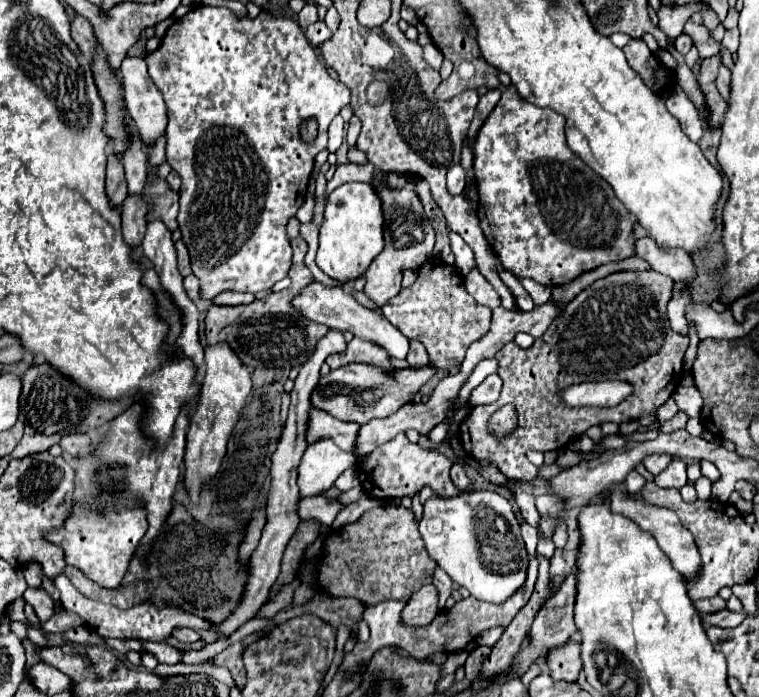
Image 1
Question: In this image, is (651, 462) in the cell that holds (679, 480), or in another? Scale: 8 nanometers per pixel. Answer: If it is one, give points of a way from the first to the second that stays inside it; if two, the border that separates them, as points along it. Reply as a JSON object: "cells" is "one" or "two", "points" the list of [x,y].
{"cells":"two","points":[[654,475],[658,475],[660,474],[660,472],[663,472],[672,463],[673,458]]}

